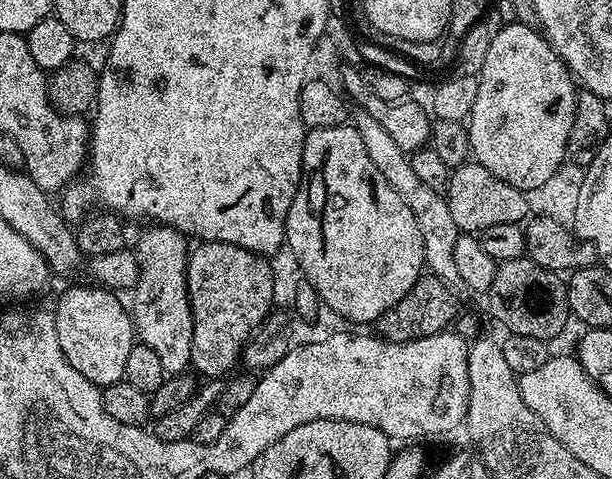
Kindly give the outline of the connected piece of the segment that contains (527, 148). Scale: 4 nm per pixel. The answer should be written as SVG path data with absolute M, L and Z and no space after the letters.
M505 23L499 33L491 39L490 46L487 48L487 57L483 60L483 67L476 79L479 91L475 94L475 107L471 107L471 115L467 119L469 152L472 160L478 165L487 167L487 171L491 171L491 175L503 179L503 183L511 183L511 187L516 189L526 191L542 186L567 161L568 133L571 131L572 121L575 119L579 85L568 67L565 66L565 60L554 51L553 44L540 28L518 23Z

